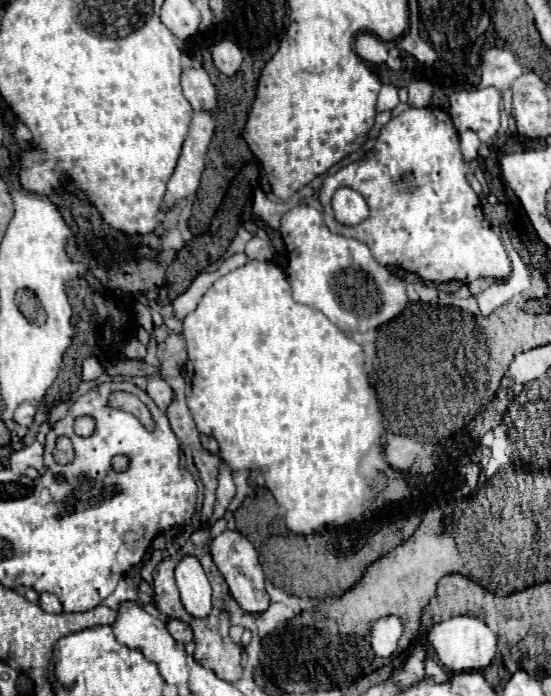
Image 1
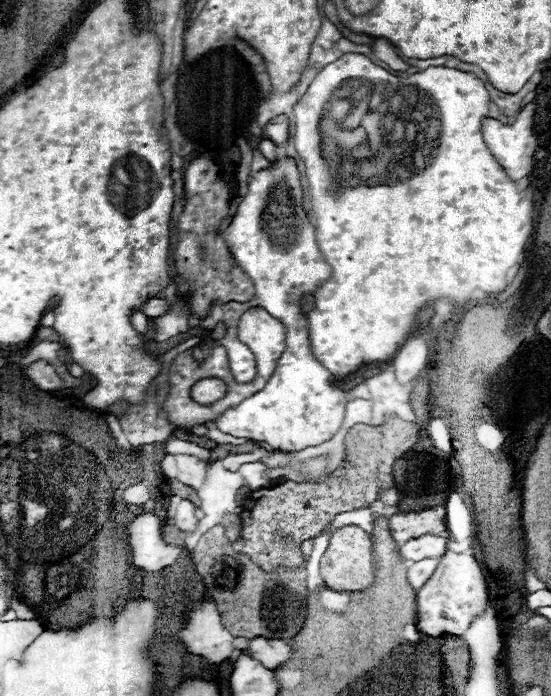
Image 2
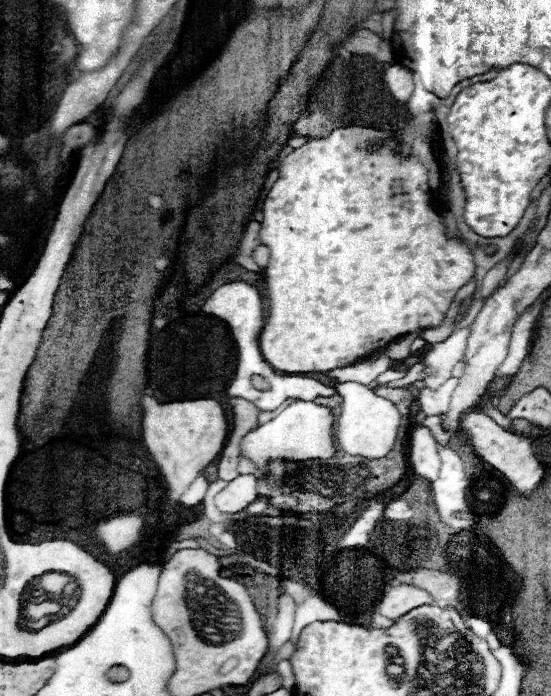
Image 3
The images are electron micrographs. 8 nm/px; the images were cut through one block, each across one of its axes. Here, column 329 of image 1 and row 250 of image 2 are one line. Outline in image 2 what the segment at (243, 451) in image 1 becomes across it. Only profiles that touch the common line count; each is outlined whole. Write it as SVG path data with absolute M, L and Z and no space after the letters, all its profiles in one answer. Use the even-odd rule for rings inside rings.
M348 53L338 58L336 62L328 64L318 72L318 76L312 80L304 96L294 104L294 146L298 156L304 162L306 168L306 180L308 180L308 194L310 194L310 206L314 210L316 218L316 242L320 248L320 254L324 260L328 260L332 268L332 276L326 282L320 282L314 292L314 310L306 312L308 320L308 332L310 332L310 348L316 360L324 364L332 372L336 380L344 380L348 374L356 372L360 366L366 364L380 364L390 360L398 350L400 344L408 338L408 332L414 332L418 326L418 314L424 306L440 302L440 300L452 300L454 304L468 304L472 300L474 290L484 290L490 294L498 294L504 290L504 286L510 284L512 276L516 274L520 262L522 262L522 252L524 246L532 234L532 224L534 224L534 202L532 196L528 196L526 190L520 190L520 186L508 178L504 168L498 164L498 160L492 156L488 150L480 124L488 116L488 106L490 106L490 96L480 78L468 72L460 72L454 68L428 68L418 74L410 76L394 76L388 70L372 64L366 56L362 54ZM348 110L360 110L354 114L354 120L358 122L360 128L366 130L366 142L358 144L362 152L350 154L348 150L336 148L334 146L334 132L336 128L346 126L346 114Z

